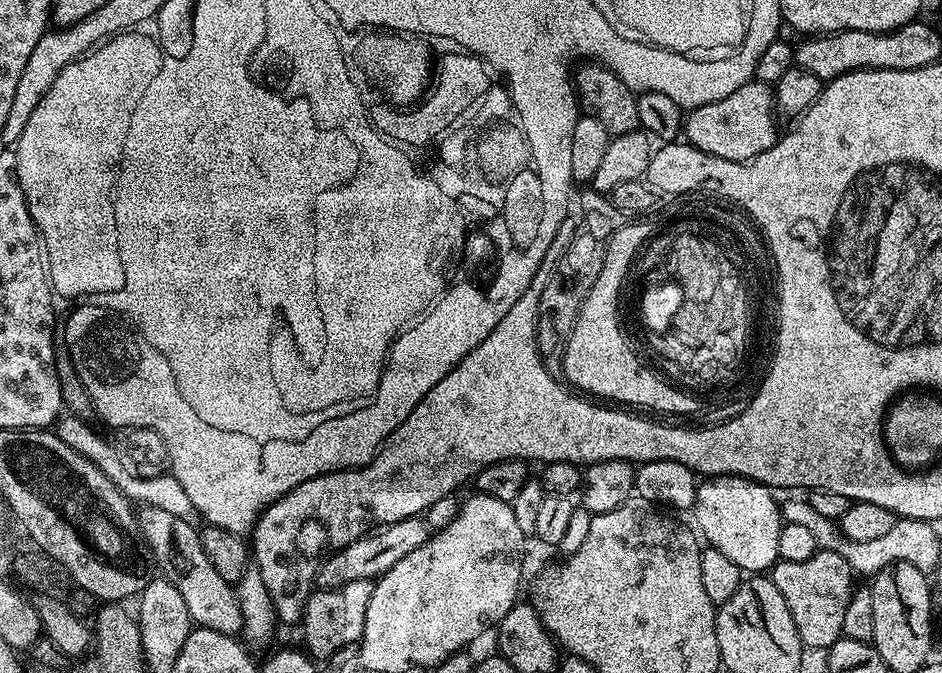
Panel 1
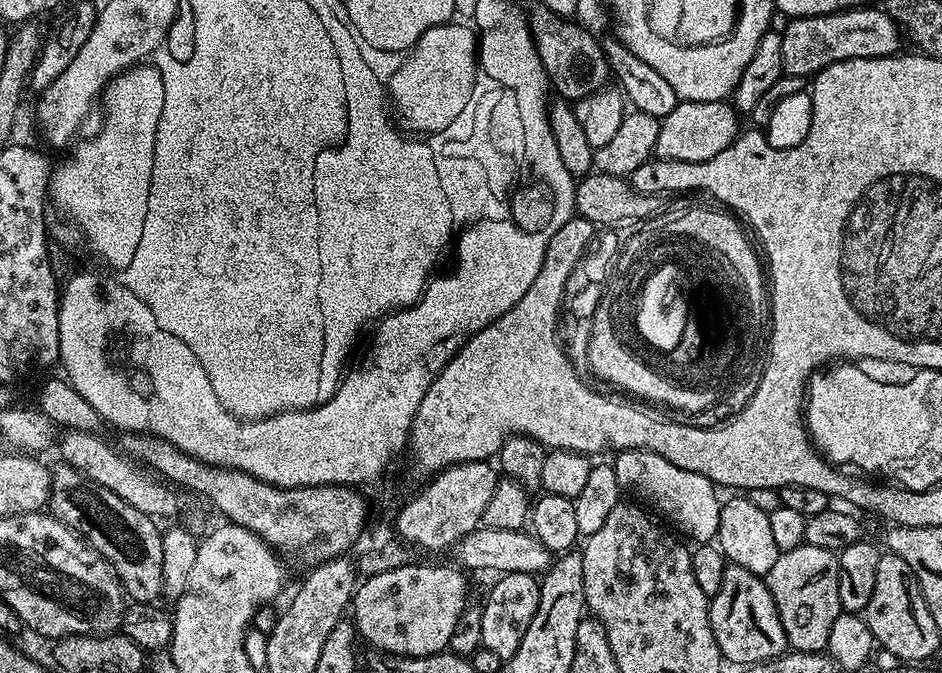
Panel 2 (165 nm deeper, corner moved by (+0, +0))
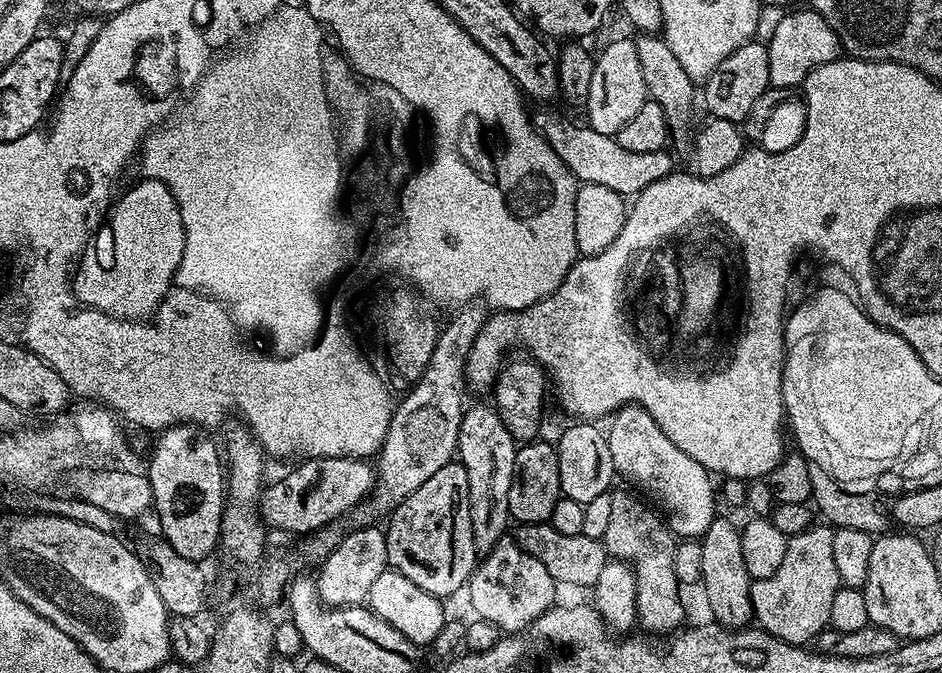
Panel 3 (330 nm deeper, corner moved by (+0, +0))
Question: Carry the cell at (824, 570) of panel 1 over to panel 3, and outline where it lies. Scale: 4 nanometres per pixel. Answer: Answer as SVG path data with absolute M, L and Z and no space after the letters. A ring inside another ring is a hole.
M816 522L802 534L788 537L786 555L782 558L782 566L770 578L753 580L752 582L752 614L755 623L787 644L807 645L807 640L815 641L820 633L830 625L830 609L834 607L834 594L842 587L838 578L838 569L834 562L833 529L827 523Z

